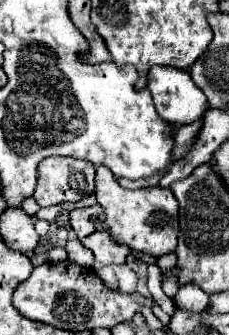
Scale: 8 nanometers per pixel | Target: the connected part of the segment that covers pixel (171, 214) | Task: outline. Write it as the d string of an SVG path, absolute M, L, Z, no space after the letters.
M96 164L94 168L96 168L96 200L104 208L106 214L104 222L110 226L110 234L118 242L152 256L174 252L178 234L178 200L174 198L172 190L160 186L128 190L118 184L110 168L102 164Z

